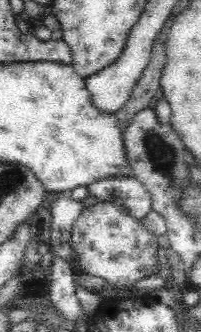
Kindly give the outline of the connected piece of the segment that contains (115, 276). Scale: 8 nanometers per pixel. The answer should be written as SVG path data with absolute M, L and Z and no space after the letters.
M99 202L85 208L73 225L71 242L77 253L79 272L101 277L115 289L131 287L141 279L161 273L158 237L149 232L140 220L121 212L111 203Z

